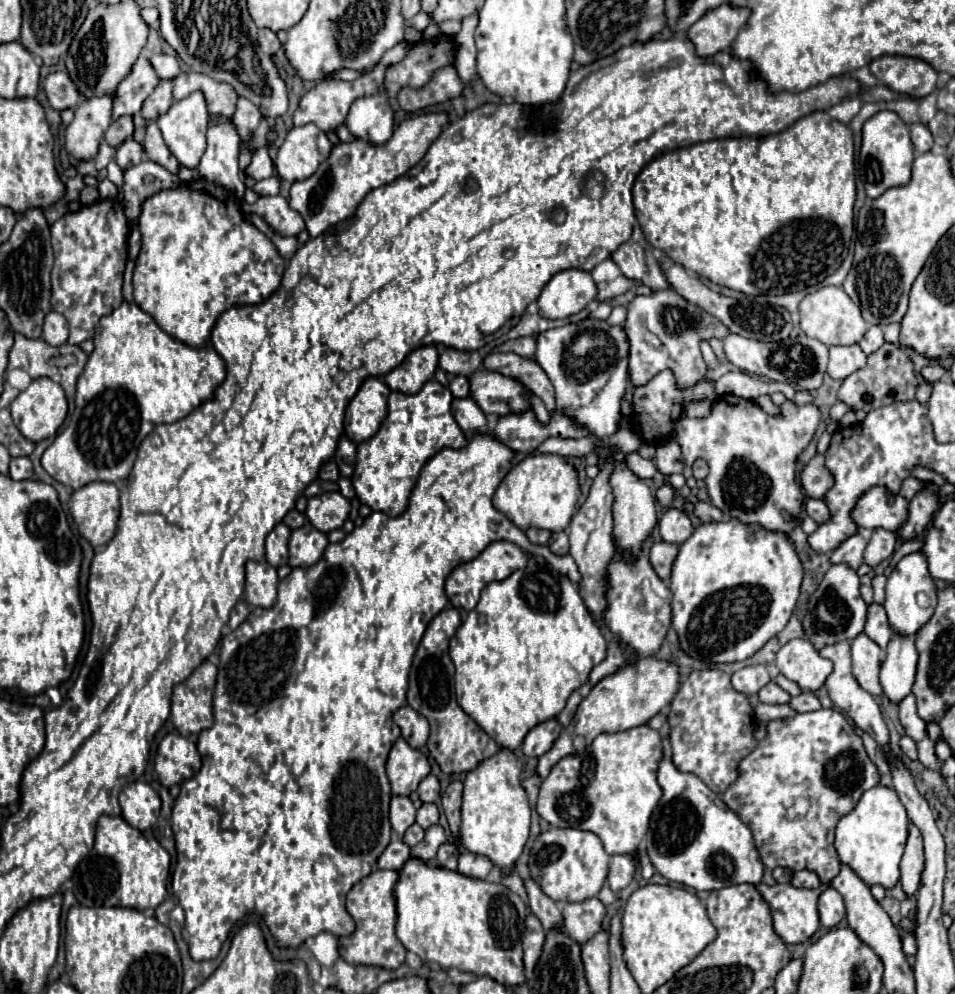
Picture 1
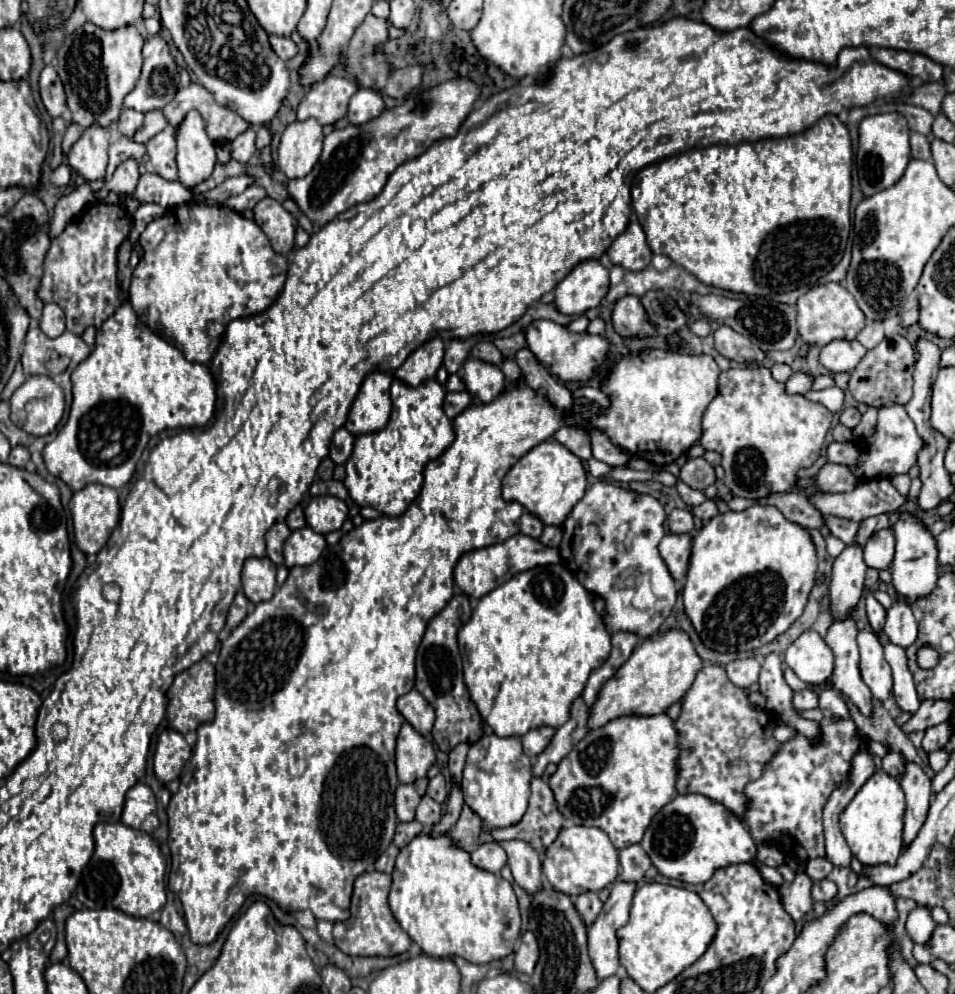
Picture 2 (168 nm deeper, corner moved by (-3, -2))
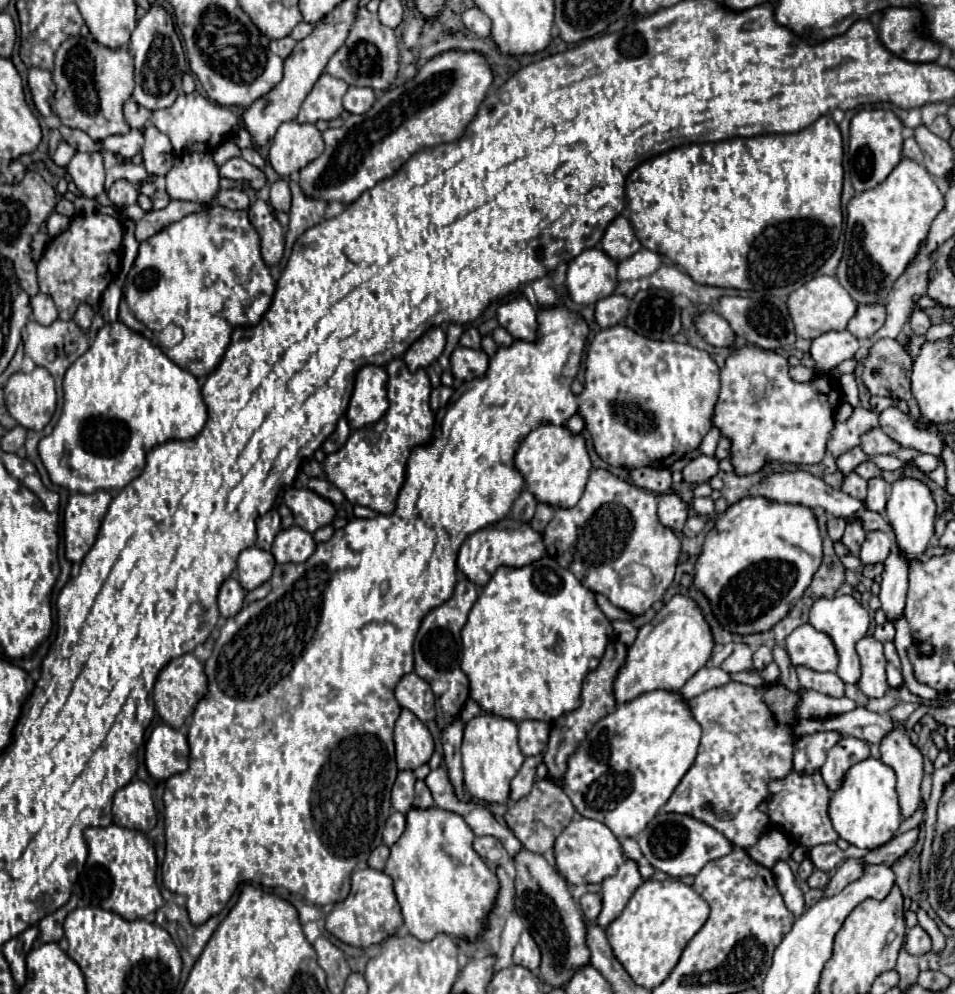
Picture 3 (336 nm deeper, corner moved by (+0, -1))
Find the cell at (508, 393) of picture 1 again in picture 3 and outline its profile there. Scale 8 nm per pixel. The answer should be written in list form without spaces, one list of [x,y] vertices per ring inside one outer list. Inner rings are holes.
[[[457,347],[451,355],[451,371],[453,377],[459,381],[471,381],[479,377],[487,369],[487,355],[481,349],[467,349],[467,347]]]

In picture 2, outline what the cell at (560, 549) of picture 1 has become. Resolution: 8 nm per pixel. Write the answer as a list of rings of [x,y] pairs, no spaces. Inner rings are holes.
[[[544,526],[544,532],[540,536],[540,542],[544,546],[552,546],[558,548],[558,542],[562,540],[562,530],[558,526]]]

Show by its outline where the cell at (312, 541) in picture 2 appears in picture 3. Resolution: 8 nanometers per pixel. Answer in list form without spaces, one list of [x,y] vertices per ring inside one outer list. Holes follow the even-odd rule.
[[[293,525],[275,537],[271,553],[277,563],[303,563],[311,557],[311,553],[315,553],[315,547],[317,543],[313,535],[299,525]]]

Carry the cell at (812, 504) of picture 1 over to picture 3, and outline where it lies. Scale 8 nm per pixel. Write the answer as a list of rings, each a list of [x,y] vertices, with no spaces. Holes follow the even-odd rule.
[[[863,507],[855,517],[859,517],[859,521],[863,521],[863,529],[867,529],[867,531],[881,529],[881,531],[891,533],[891,527],[887,525],[887,519],[885,519],[883,515],[879,515],[879,513],[871,513],[871,511],[867,511],[867,509]],[[865,515],[867,515],[867,517],[865,517]]]

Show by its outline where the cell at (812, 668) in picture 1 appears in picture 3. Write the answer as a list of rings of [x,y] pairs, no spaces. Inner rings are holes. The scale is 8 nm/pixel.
[[[813,625],[797,627],[787,637],[785,649],[793,667],[803,665],[815,671],[835,671],[839,663],[833,641]]]

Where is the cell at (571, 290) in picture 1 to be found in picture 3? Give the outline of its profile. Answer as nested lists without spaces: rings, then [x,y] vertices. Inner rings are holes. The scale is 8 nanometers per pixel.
[[[587,249],[579,257],[575,257],[567,269],[565,293],[573,303],[593,305],[603,297],[609,297],[617,285],[617,263],[603,253],[601,249]]]

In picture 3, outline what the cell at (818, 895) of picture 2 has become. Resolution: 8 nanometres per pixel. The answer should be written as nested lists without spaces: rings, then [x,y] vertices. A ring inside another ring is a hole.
[[[813,871],[813,875],[807,879],[807,885],[811,889],[825,889],[827,883],[829,883],[829,877],[823,871]]]

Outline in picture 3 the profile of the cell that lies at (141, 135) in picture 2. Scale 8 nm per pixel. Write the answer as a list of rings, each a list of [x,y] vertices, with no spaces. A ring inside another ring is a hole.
[[[131,129],[125,135],[111,135],[103,141],[105,153],[119,153],[125,159],[131,159],[143,147],[143,129]]]

